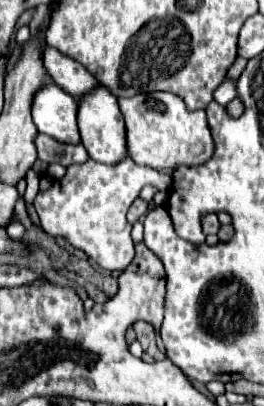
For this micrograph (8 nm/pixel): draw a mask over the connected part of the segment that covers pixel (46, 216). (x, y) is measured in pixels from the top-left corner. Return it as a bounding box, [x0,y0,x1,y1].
[34,158,170,272]

